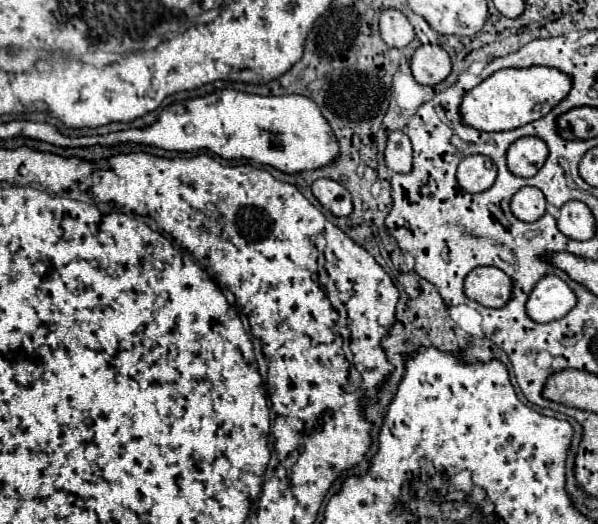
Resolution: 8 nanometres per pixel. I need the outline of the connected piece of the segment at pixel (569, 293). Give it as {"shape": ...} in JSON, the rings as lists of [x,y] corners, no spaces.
{"shape":[[[545,276],[529,296],[527,314],[535,322],[553,322],[563,318],[575,304],[575,292],[559,276]]]}

